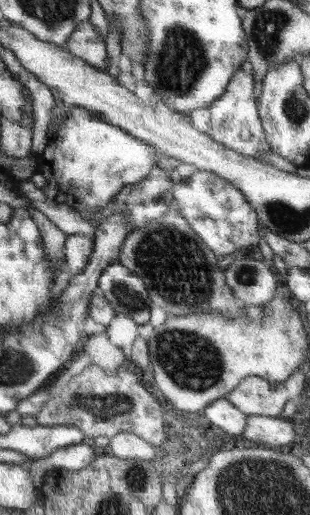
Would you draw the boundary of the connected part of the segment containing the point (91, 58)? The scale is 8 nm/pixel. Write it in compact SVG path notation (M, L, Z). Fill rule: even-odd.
M84 21L84 27L80 27L80 31L76 31L76 35L72 35L72 39L67 39L62 47L74 57L79 57L95 68L104 70L107 68L109 57L105 38L102 37L91 21Z

